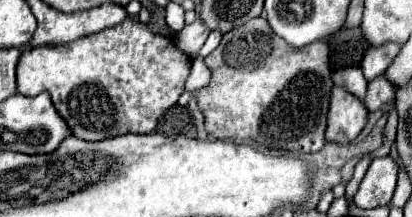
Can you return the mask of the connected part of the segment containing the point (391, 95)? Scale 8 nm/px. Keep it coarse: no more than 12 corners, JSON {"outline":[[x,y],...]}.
{"outline":[[382,75],[368,83],[368,111],[392,107],[396,91]]}

